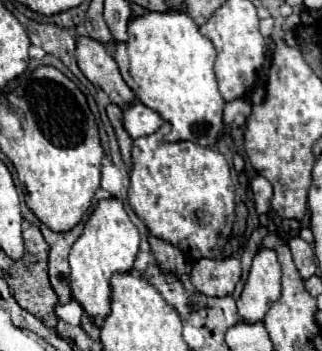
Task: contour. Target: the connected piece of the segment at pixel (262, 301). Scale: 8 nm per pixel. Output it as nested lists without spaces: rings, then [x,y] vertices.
[[[259,247],[253,257],[253,265],[237,299],[237,309],[247,323],[261,321],[269,307],[281,297],[281,265],[277,261],[275,249]]]

